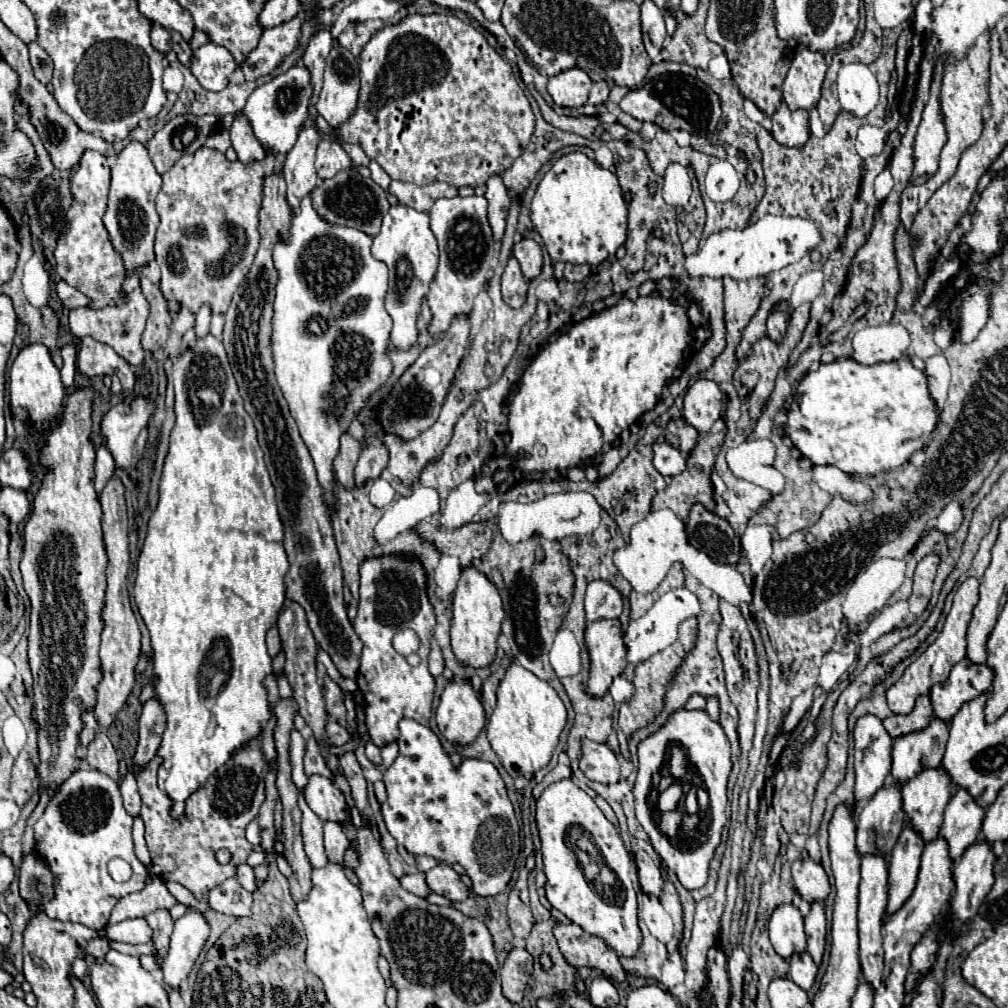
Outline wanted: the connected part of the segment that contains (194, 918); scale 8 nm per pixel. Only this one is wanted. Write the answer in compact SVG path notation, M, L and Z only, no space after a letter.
M188 909L174 925L170 935L170 949L162 961L164 983L170 987L178 987L182 979L194 967L206 939L210 935L210 925L204 913L196 909Z

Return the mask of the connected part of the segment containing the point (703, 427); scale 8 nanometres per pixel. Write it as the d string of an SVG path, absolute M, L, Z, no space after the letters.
M698 379L684 397L682 417L688 425L692 425L698 433L710 431L714 421L720 419L720 399L722 391L714 381Z

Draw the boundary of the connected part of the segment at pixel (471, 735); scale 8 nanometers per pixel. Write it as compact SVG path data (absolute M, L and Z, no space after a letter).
M450 681L436 709L440 731L450 743L472 743L486 723L484 703L470 681Z

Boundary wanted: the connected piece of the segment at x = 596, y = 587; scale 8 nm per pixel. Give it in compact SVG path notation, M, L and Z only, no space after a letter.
M596 579L596 581L588 583L584 605L586 605L588 623L596 621L596 619L616 619L616 617L620 617L620 613L624 609L620 591L604 579Z

